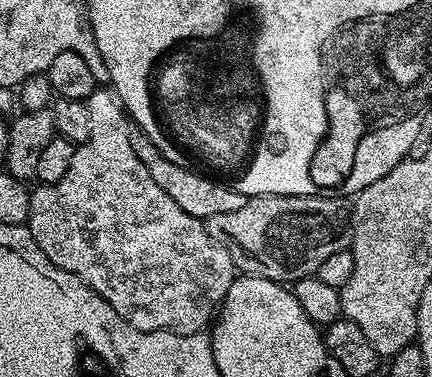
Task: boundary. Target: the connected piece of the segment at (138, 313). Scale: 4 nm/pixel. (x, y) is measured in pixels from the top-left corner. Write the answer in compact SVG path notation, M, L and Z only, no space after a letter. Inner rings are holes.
M97 87L92 94L88 96L86 102L90 111L90 139L86 139L82 145L76 146L74 159L70 159L70 171L58 183L53 185L37 184L31 190L32 198L30 199L30 211L26 222L28 230L31 231L32 237L38 243L38 247L50 260L57 265L59 269L65 269L73 277L80 277L89 285L95 293L102 295L114 311L126 323L130 323L136 329L142 331L162 331L168 329L178 335L194 335L195 333L205 332L213 324L214 318L219 310L220 304L224 302L226 291L230 291L230 283L238 275L238 266L231 253L224 245L220 245L214 239L210 239L207 224L201 218L194 215L186 215L154 179L150 179L150 171L138 155L134 155L134 147L130 147L130 131L133 126L130 124L130 118L125 110L120 98L115 92L108 87Z

